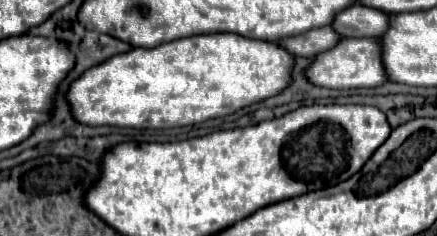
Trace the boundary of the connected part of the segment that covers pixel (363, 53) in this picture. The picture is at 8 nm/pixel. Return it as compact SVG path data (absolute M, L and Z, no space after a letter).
M345 38L339 40L339 44L335 44L333 48L319 52L309 68L305 70L305 78L315 84L315 86L323 86L323 88L369 88L369 86L379 86L383 84L385 78L385 70L381 64L381 46L377 38Z

